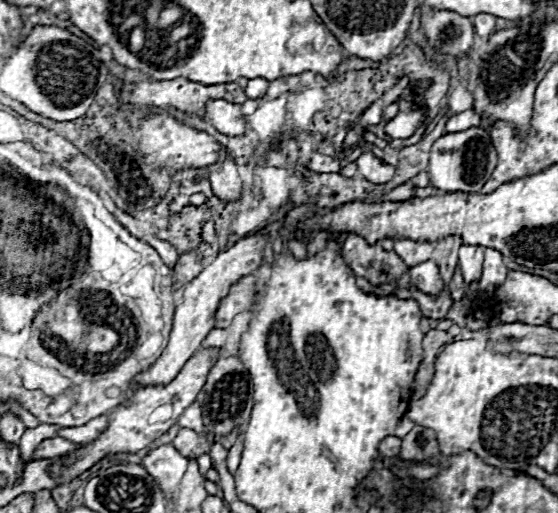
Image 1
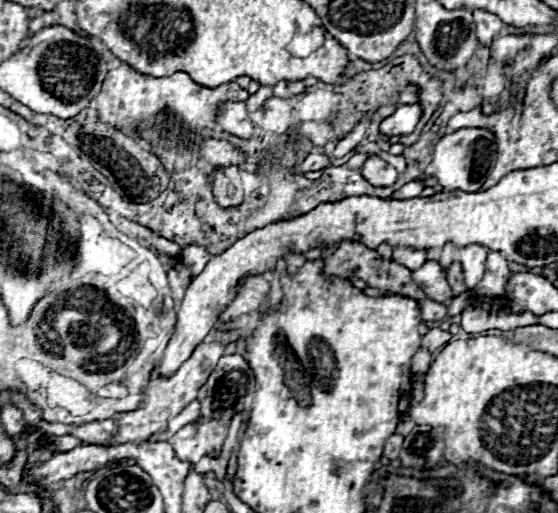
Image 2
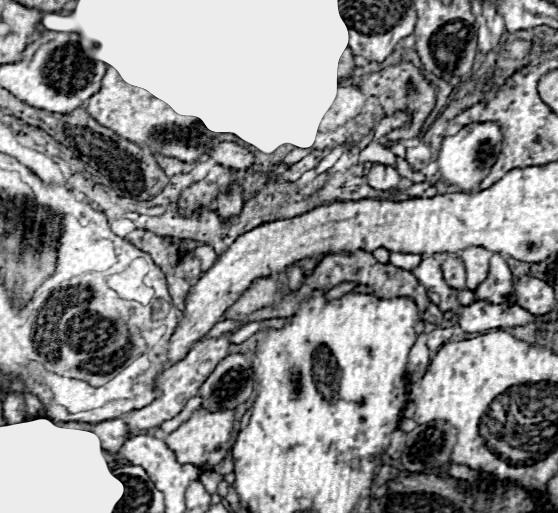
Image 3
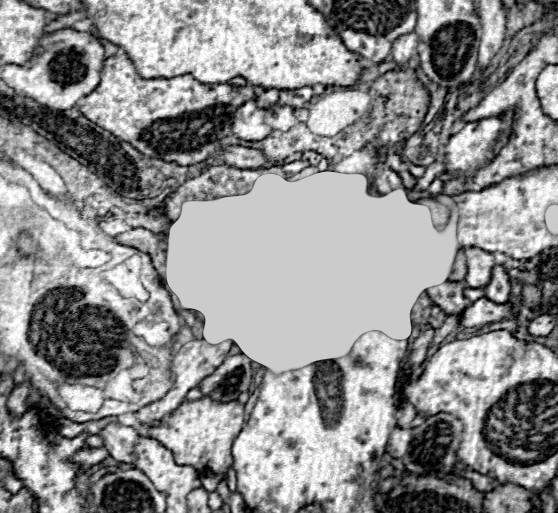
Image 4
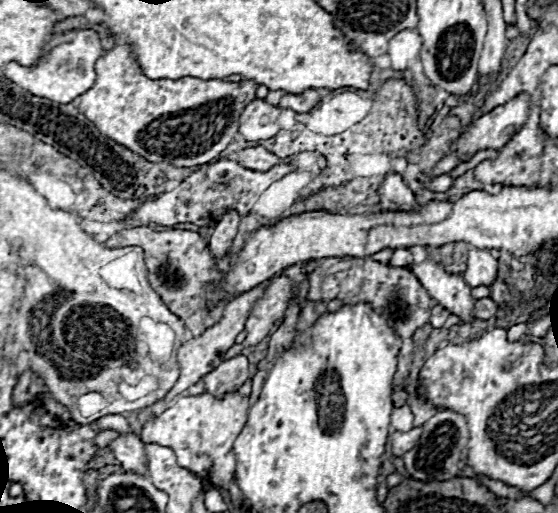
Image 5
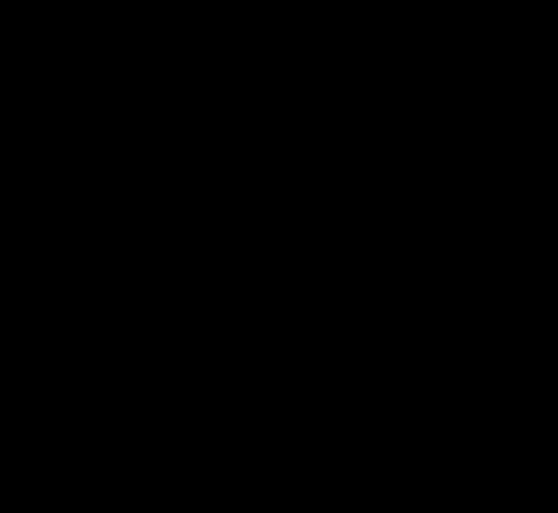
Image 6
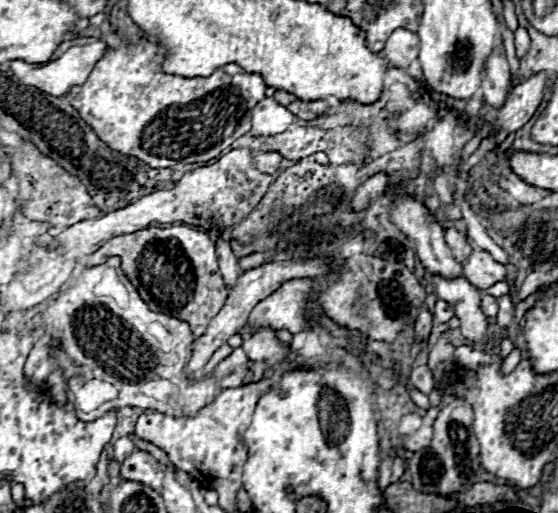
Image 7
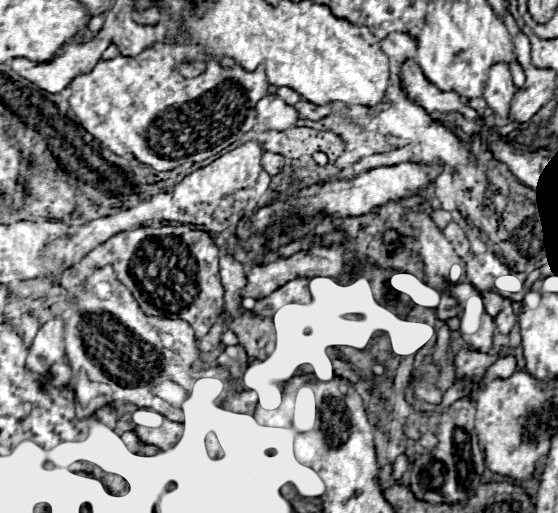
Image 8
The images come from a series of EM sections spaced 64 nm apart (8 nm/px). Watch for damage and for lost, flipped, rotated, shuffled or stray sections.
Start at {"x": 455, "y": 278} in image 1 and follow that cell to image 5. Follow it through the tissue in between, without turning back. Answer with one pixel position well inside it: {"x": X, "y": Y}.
{"x": 453, "y": 258}

